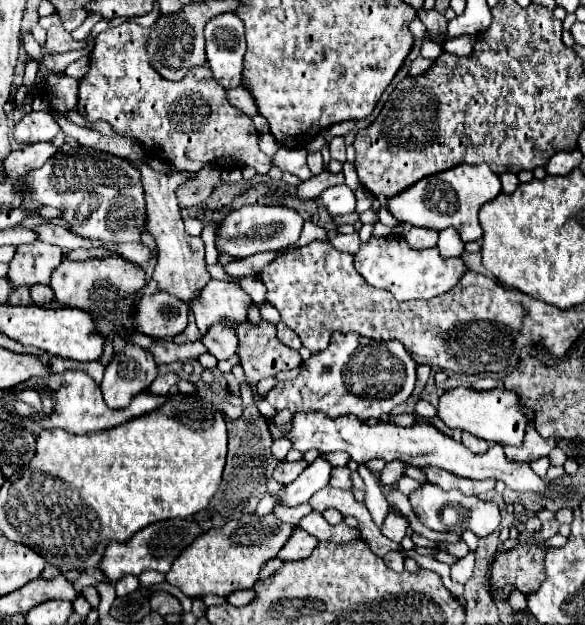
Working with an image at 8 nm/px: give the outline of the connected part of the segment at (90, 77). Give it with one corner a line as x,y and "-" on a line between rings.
127,20
119,26
113,26
105,32
101,32
95,38
95,48
89,56
91,68
79,80
79,102
77,102
79,114
91,124
99,122
99,120
109,122
115,134
139,140
151,158
159,158
159,160
175,166
175,170
197,172
205,164
217,164
221,170
253,166
259,174
267,174
273,162
257,146
257,130
253,126
251,116
241,114
237,108
233,108
229,104
227,92
213,80
213,72
207,64
191,68
185,74
185,78
179,82
165,80
149,64
145,44
147,44
153,28
155,28
155,24
141,26
133,20

